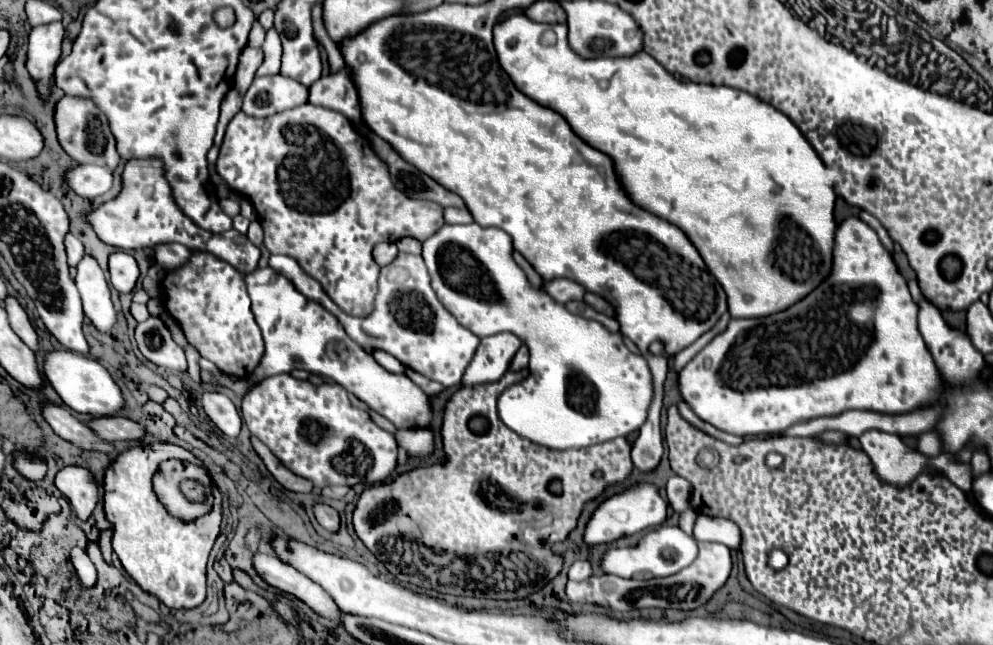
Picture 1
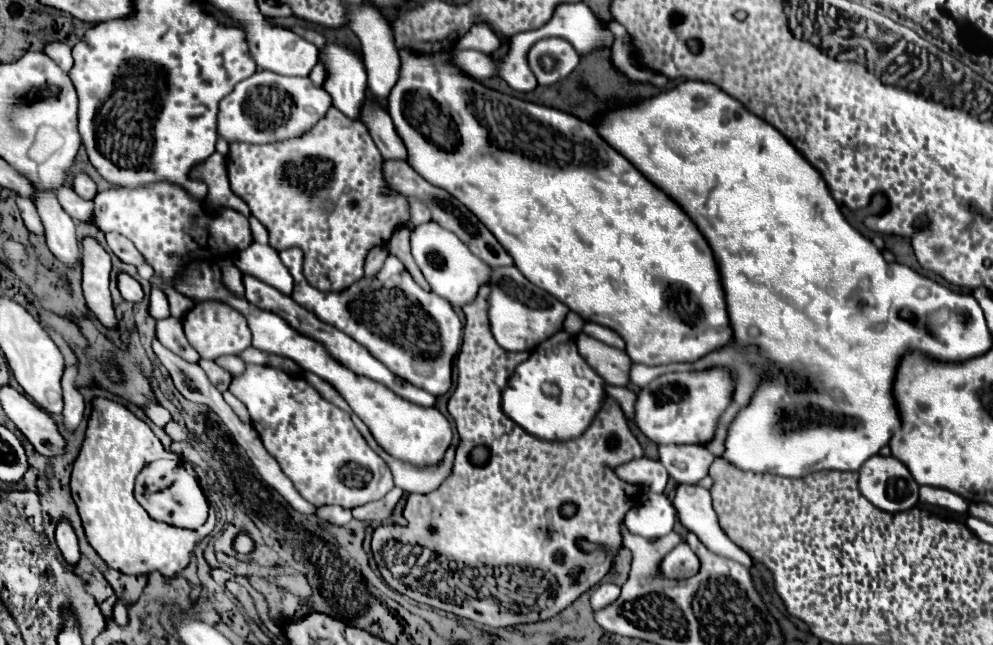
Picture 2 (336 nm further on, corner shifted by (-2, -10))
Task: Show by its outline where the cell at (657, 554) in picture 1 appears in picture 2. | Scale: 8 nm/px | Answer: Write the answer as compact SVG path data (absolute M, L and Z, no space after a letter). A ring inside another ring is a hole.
M682 542L664 558L660 570L668 578L678 578L678 580L690 578L700 570L700 560L692 552L692 548L686 542Z

